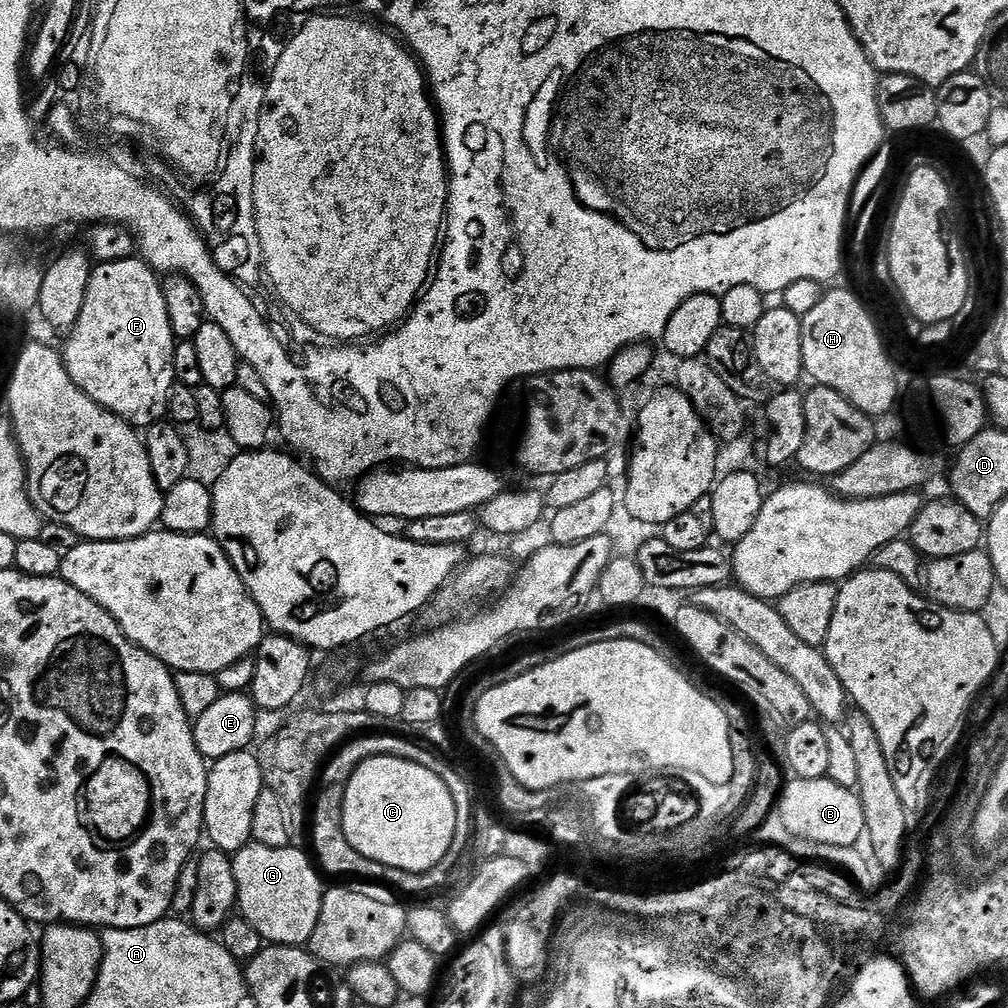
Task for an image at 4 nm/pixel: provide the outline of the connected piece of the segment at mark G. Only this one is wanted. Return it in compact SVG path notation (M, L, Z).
M249 842L232 856L239 915L250 922L269 945L307 945L314 934L314 926L318 926L326 888L320 885L321 873L313 857L296 847L271 848Z

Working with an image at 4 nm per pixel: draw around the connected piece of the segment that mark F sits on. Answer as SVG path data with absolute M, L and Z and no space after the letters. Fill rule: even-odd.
M133 258L131 260L119 260L118 262L106 262L105 264L96 264L92 269L92 277L86 286L86 302L82 302L82 314L78 314L78 322L73 326L72 331L67 333L68 340L62 347L64 365L70 374L72 381L84 391L98 406L113 412L118 418L122 418L126 423L135 426L137 429L146 430L151 424L159 424L168 416L168 399L174 385L172 375L172 359L174 350L177 346L177 338L170 330L170 318L166 314L166 298L162 280L143 258Z

